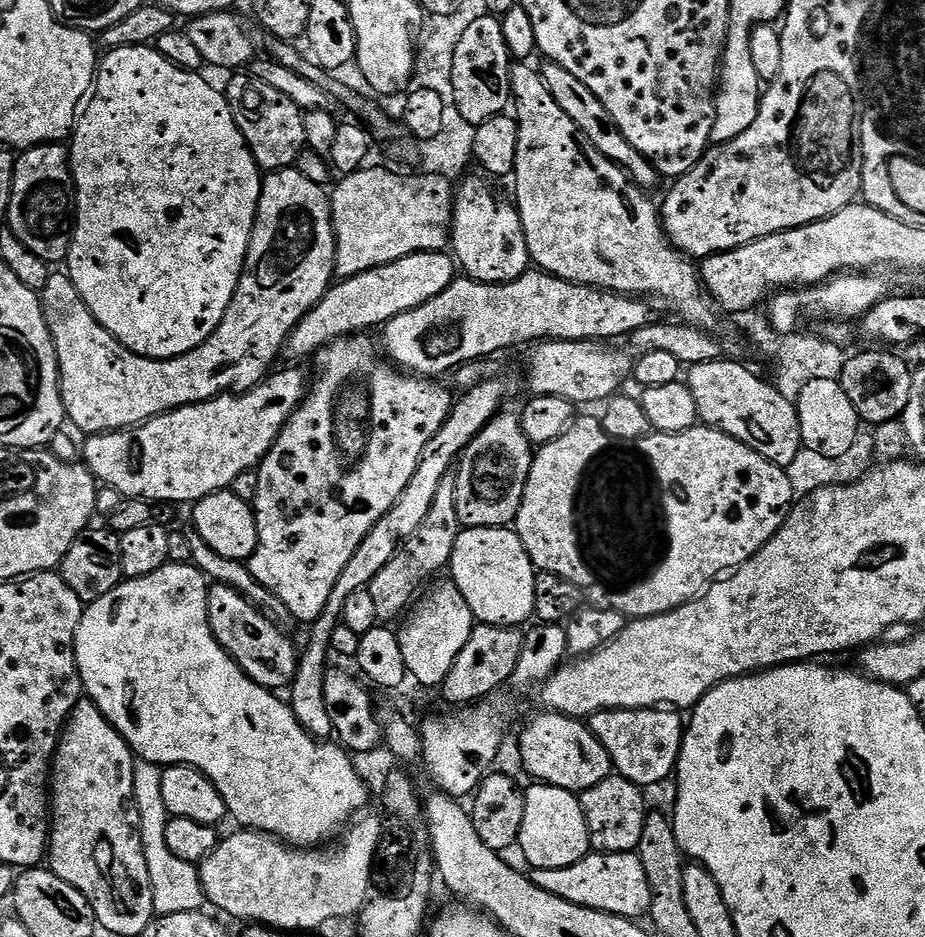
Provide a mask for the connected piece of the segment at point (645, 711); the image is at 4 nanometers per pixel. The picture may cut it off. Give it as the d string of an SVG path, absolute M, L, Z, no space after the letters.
M664 706L655 708L605 708L590 717L592 733L602 746L606 746L606 754L610 754L613 769L619 775L625 776L632 784L647 786L660 784L671 777L676 770L676 760L680 756L680 747L684 741L685 721L680 721L681 713L669 710Z

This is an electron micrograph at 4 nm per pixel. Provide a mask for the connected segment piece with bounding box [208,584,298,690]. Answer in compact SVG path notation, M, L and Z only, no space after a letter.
M212 584L208 589L208 621L217 642L226 649L230 658L234 658L234 662L238 662L240 669L251 680L258 682L258 686L281 690L280 688L287 689L291 685L292 680L296 677L298 648L292 645L291 638L284 633L285 629L281 625L269 618L265 612L254 607L241 592L225 584Z

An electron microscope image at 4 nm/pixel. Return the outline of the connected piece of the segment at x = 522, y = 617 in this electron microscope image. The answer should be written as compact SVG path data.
M511 527L464 528L454 542L450 580L461 591L462 598L466 598L476 622L499 628L527 625L534 616L537 571Z

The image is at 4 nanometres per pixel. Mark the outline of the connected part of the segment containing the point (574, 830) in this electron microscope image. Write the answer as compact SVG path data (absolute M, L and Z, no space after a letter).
M533 783L524 793L524 813L518 849L533 869L565 868L589 855L588 827L582 814L580 797L549 784Z

